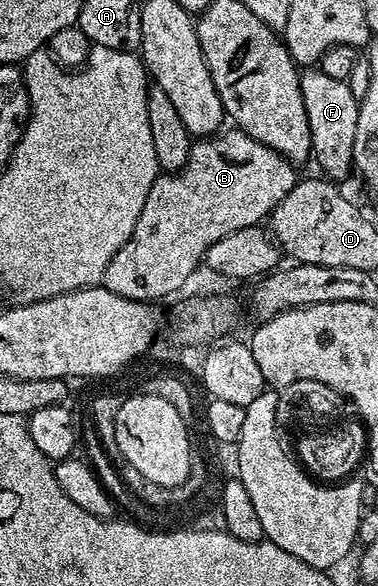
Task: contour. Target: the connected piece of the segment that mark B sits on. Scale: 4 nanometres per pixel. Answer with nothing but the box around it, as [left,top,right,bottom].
[101,126,300,302]

